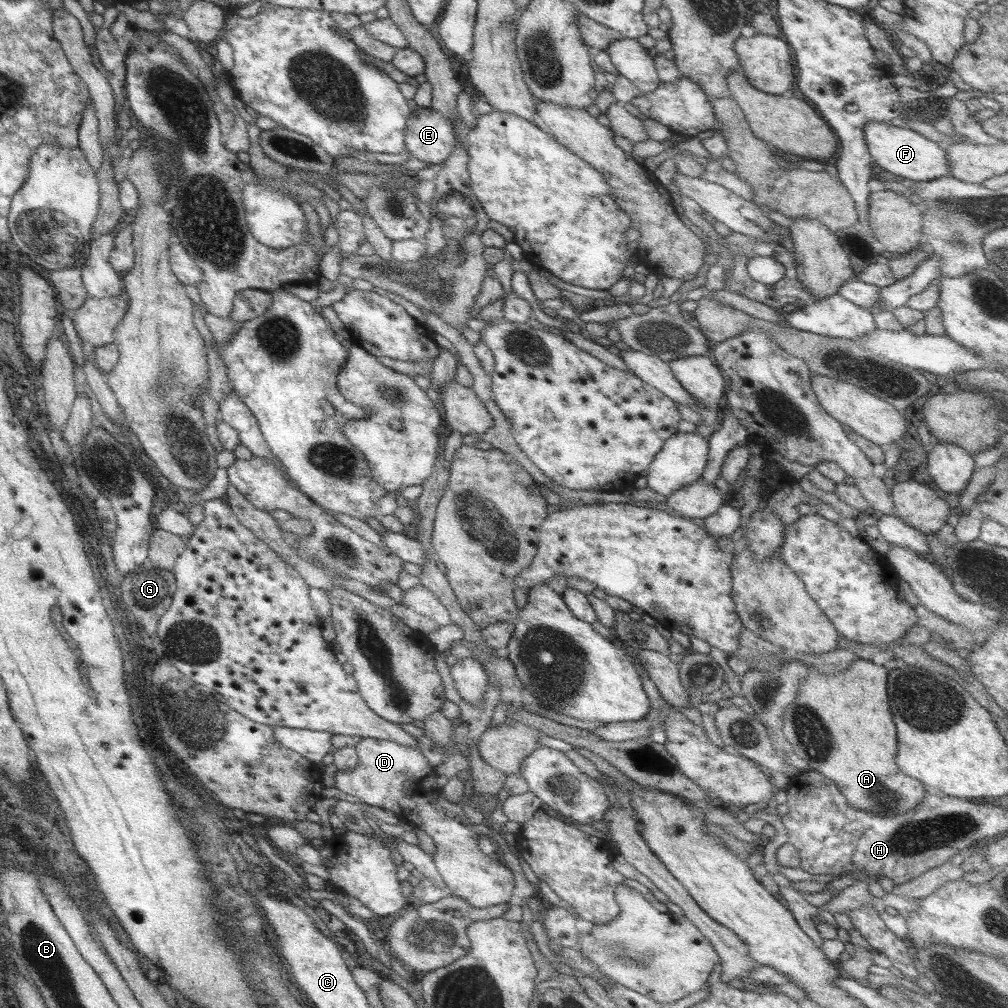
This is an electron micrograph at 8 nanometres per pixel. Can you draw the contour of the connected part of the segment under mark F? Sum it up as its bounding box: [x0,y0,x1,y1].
[864,122,950,183]

